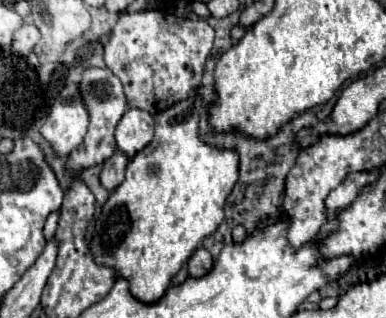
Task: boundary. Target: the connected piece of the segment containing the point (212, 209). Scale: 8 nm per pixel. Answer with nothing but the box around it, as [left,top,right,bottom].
[90,88,240,302]

